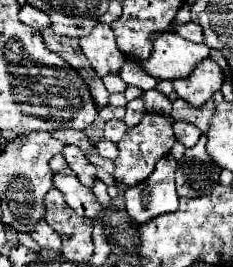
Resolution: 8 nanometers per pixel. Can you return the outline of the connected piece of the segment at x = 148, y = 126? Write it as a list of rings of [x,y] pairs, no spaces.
[[[146,112],[144,118],[140,120],[140,124],[128,128],[124,138],[118,142],[120,154],[114,160],[114,178],[126,186],[134,186],[134,184],[146,180],[152,174],[158,158],[166,156],[170,152],[170,148],[174,146],[174,142],[176,142],[176,138],[172,132],[170,118],[166,118],[158,112]]]

